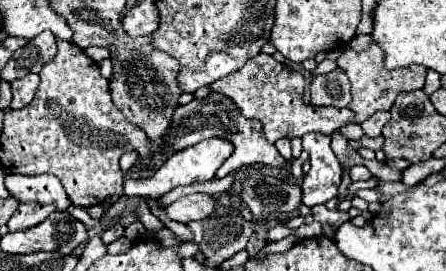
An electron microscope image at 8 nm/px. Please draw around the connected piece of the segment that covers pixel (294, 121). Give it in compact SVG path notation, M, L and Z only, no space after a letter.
M259 53L253 59L249 59L249 63L245 63L237 73L215 81L209 93L221 93L227 99L231 99L245 119L259 119L263 123L265 137L269 143L275 143L281 137L301 137L311 131L331 135L339 127L355 121L351 109L307 105L304 101L305 88L305 77L301 73L289 73L271 55Z

